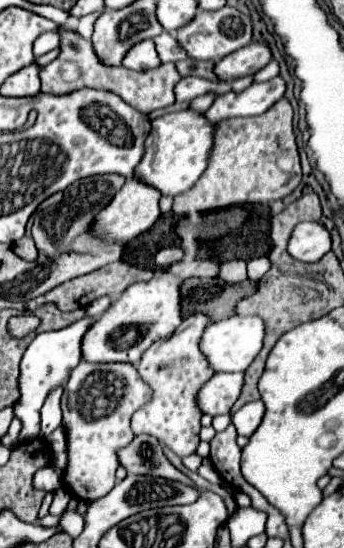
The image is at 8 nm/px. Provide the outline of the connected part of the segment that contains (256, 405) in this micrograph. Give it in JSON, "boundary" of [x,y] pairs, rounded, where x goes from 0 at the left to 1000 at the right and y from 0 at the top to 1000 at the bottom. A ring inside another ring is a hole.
{"boundary":[[[759,730],[724,734],[701,748],[689,748],[677,755],[677,777],[689,781],[689,792],[695,796],[730,796],[753,781],[765,755],[770,755],[770,741]]]}

